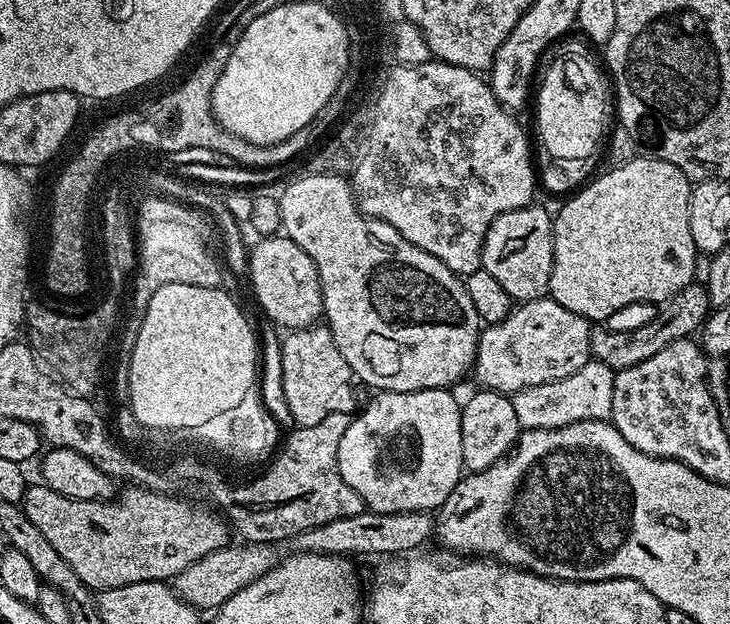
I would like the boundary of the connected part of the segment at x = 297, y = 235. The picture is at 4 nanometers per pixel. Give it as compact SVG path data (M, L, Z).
M323 174L324 176L300 176L293 184L284 188L284 193L279 193L278 199L282 210L282 222L280 227L283 235L289 236L314 262L320 279L320 289L324 299L323 319L326 326L334 334L334 343L338 346L342 358L346 358L346 366L350 366L353 377L364 384L369 384L372 390L381 392L417 392L423 388L451 389L464 375L469 375L470 369L476 362L476 351L482 331L482 321L478 310L474 310L474 302L470 302L470 294L464 289L464 280L461 277L442 266L434 254L426 254L426 250L418 250L414 242L406 242L394 226L386 222L376 220L373 216L365 216L356 206L356 194L352 190L351 183L343 175Z

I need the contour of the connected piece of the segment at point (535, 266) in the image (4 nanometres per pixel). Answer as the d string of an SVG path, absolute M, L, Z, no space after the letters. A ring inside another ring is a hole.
M529 206L518 210L510 210L509 212L504 212L498 218L494 218L490 230L486 230L486 238L482 246L480 263L483 271L488 272L490 278L494 278L494 282L498 282L498 286L502 286L502 290L506 290L506 294L516 302L539 300L548 296L550 274L554 266L553 217L550 212L548 216L546 209L536 207Z

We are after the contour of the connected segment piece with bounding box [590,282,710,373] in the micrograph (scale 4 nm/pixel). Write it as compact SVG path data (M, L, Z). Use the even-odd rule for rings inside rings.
M700 282L687 284L678 294L664 301L657 316L649 318L637 328L608 328L612 326L593 327L590 334L591 359L610 366L613 372L626 370L626 366L636 366L653 354L658 354L670 342L687 340L704 324L710 313L705 285ZM661 311L661 312L660 312Z

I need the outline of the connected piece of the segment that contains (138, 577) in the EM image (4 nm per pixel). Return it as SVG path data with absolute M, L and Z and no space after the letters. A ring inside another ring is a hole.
M43 482L33 483L24 494L22 507L26 518L46 534L50 546L70 562L74 574L89 589L151 580L168 582L186 566L198 562L198 558L229 547L230 525L215 507L191 504L180 494L135 486L125 489L118 498L107 502L66 498Z

